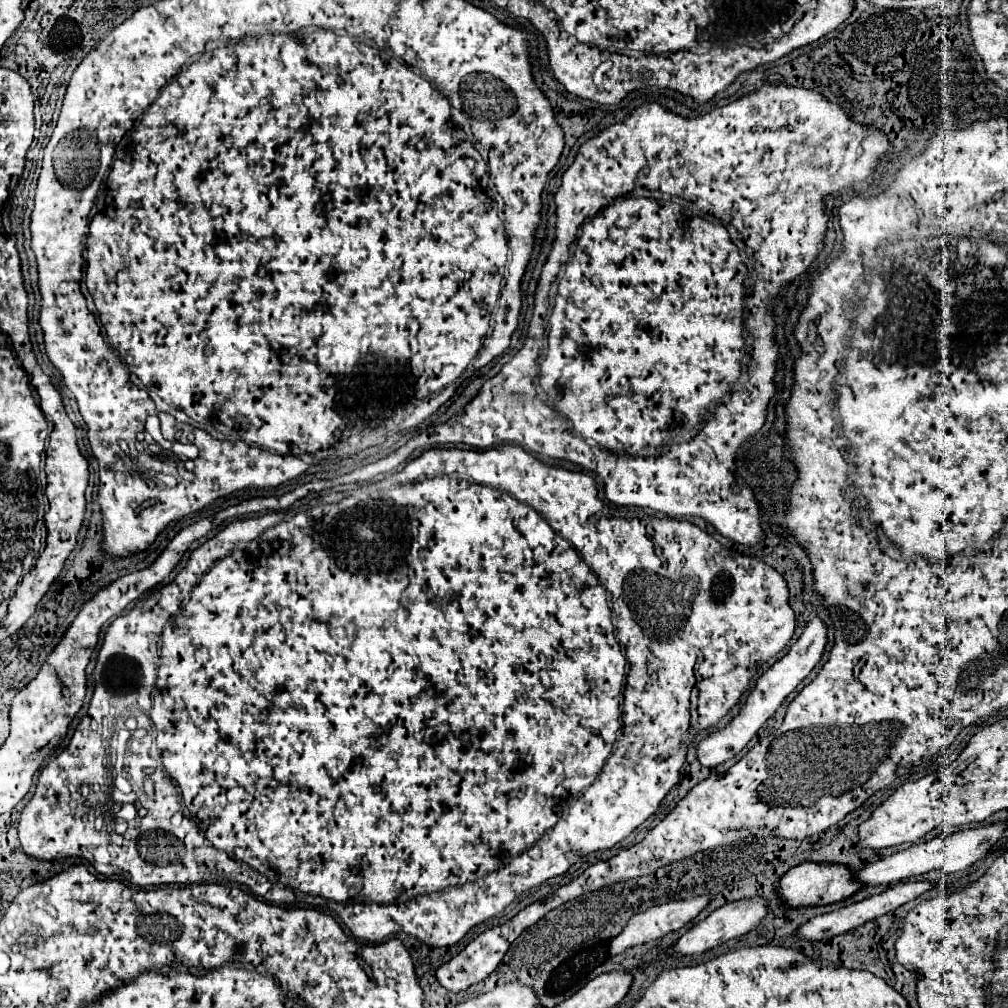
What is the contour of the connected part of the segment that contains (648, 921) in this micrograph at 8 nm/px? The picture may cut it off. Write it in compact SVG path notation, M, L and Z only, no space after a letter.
M694 897L684 901L670 901L664 905L650 907L638 915L634 915L626 927L610 941L610 955L622 955L626 949L642 945L646 941L660 939L680 927L684 927L688 921L692 921L706 905L710 897Z

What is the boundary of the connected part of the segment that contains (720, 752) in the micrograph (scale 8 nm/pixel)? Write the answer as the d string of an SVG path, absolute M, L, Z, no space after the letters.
M814 617L804 633L800 635L800 639L796 641L796 645L790 647L790 651L778 659L756 683L754 691L748 695L746 699L746 705L742 707L740 715L736 719L732 719L722 731L718 733L712 733L708 735L704 741L700 741L698 745L698 761L706 767L716 767L728 759L732 759L734 755L738 755L746 745L748 741L756 735L756 731L764 725L764 721L784 703L784 699L810 675L810 671L820 663L822 655L824 655L824 647L828 643L828 629L826 629L826 623L820 619L820 617Z

